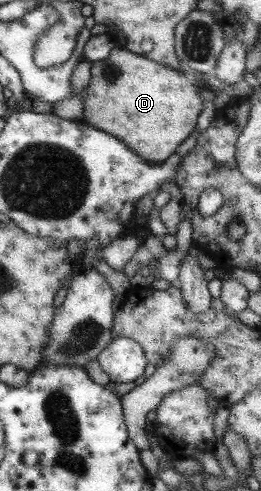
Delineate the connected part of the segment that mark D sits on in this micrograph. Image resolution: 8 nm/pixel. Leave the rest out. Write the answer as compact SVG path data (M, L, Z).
M115 45L105 59L90 62L90 80L83 93L81 119L91 127L116 137L145 161L156 164L173 154L175 147L194 130L204 106L197 92L198 85L181 72Z

